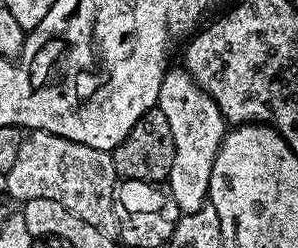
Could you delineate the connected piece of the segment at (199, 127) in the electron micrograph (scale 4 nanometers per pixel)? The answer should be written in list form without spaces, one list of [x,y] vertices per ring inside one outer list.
[[[168,68],[167,74],[161,79],[161,91],[159,92],[159,104],[161,111],[165,111],[165,119],[169,119],[169,127],[173,131],[173,171],[169,178],[169,188],[173,199],[177,199],[177,207],[180,214],[192,213],[200,209],[202,205],[209,201],[209,179],[213,175],[213,163],[217,159],[217,151],[221,147],[224,137],[229,132],[228,122],[223,120],[221,111],[213,99],[199,88],[199,84],[194,81],[186,68]]]

